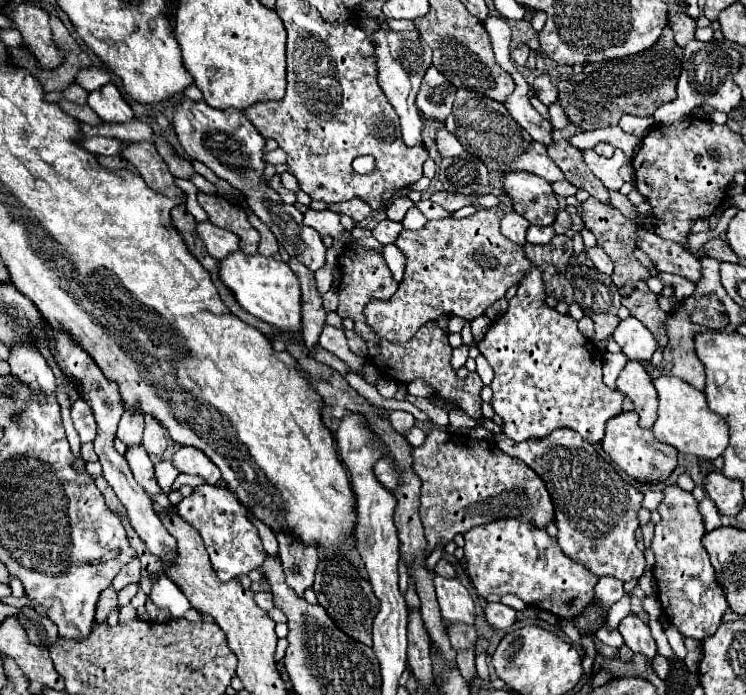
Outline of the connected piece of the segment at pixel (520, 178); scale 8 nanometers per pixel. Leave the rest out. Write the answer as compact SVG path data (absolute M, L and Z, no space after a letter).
M506 172L500 178L502 192L512 198L512 208L530 224L550 226L558 214L552 186L530 172Z

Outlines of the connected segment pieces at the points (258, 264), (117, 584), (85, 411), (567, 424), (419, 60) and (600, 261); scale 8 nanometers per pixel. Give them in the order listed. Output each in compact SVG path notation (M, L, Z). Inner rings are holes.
M236 250L220 260L220 280L232 290L238 304L252 316L282 330L300 330L300 286L296 274L282 260Z
M134 558L130 564L126 564L120 570L120 574L114 578L112 586L114 586L116 592L120 592L124 586L128 586L132 582L138 582L138 580L140 580L140 562L138 562L138 558Z
M80 398L72 404L72 422L74 422L74 428L76 428L82 442L92 442L94 440L96 420L94 420L94 414L92 414L90 406L86 406L86 402L80 400Z
M532 268L532 272L518 286L518 294L508 302L508 310L490 326L486 336L478 342L480 354L488 360L494 370L492 388L492 408L502 418L502 432L516 440L544 438L556 428L572 428L586 442L600 442L604 438L606 420L618 416L622 412L624 394L618 390L610 390L602 382L602 354L598 348L582 336L578 330L578 322L568 314L558 314L554 308L544 304L546 292L542 286L542 272Z
M378 28L372 34L372 46L374 46L374 62L376 62L376 70L378 70L378 84L400 116L404 142L408 146L414 146L420 142L420 130L422 130L422 120L420 120L414 100L416 100L416 94L420 88L420 82L432 64L432 50L430 50L430 46L426 46L426 42L422 42L422 38L416 30L394 32L394 30Z
M596 246L596 248L588 248L586 250L588 254L590 254L590 260L594 262L594 266L602 272L602 274L612 274L612 260L610 260L610 256L600 248L600 246Z

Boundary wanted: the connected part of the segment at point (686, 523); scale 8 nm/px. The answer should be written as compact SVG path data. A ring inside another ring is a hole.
M666 486L662 492L664 500L658 506L662 522L656 524L650 544L656 558L654 580L658 586L658 600L670 624L676 626L684 638L704 640L718 630L722 616L728 610L728 602L716 582L710 558L700 542L706 530L698 512L698 502L690 492L678 486Z

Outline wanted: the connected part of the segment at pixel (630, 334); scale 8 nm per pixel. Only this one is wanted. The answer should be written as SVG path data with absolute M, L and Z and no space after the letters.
M632 316L622 320L612 336L628 360L648 362L658 348L654 334L642 322L638 322Z

